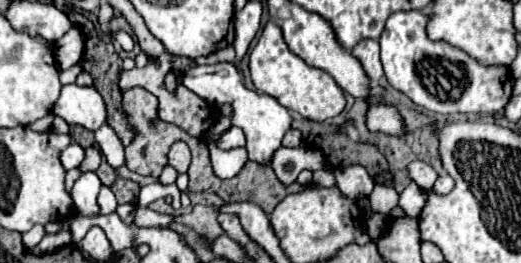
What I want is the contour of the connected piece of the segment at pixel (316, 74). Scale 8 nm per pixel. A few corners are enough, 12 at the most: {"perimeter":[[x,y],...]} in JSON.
{"perimeter":[[269,21],[249,55],[257,91],[311,121],[345,109],[327,71],[307,67]]}

